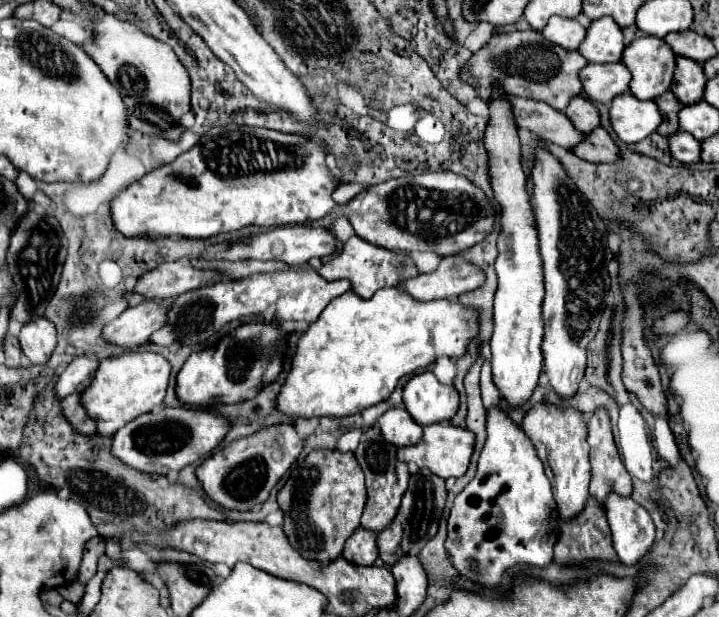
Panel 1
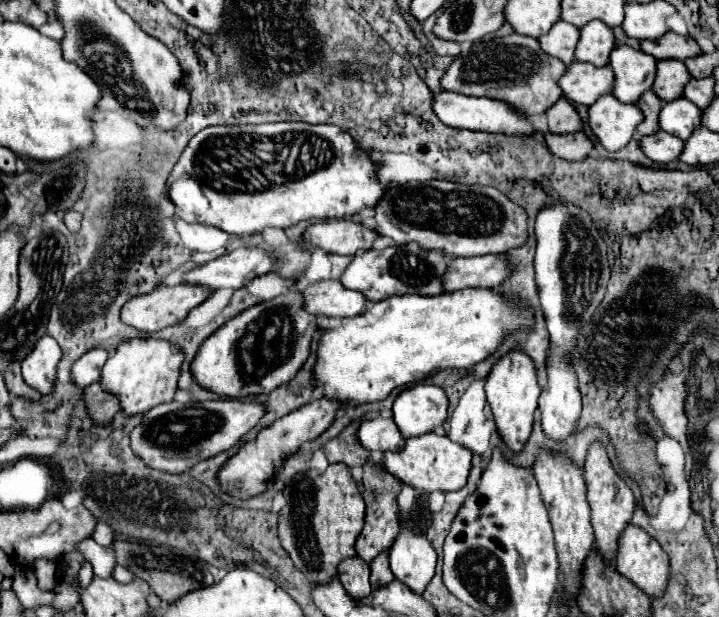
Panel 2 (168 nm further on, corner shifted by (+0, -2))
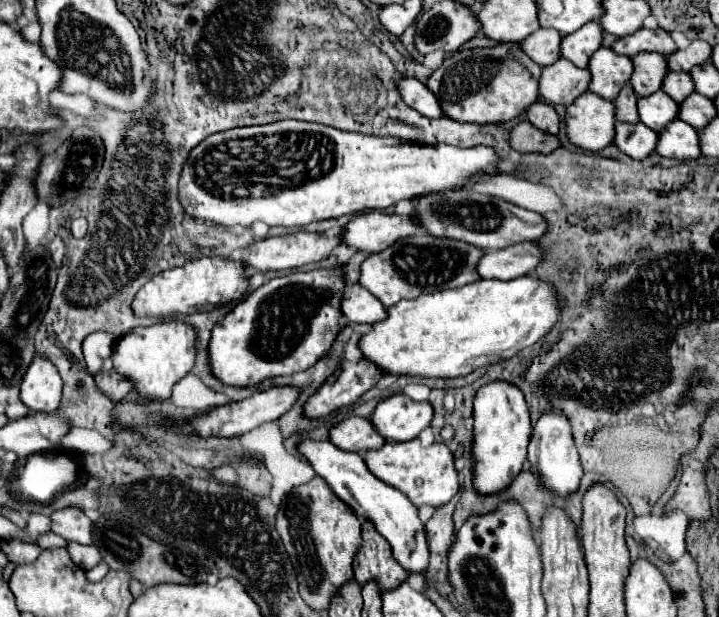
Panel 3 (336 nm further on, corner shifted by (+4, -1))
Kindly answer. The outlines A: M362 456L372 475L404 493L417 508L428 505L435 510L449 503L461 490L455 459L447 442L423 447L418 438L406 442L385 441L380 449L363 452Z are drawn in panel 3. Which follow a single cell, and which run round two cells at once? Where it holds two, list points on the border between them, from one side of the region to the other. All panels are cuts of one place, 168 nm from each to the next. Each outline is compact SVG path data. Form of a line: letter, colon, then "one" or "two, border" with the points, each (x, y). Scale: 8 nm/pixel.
A: one

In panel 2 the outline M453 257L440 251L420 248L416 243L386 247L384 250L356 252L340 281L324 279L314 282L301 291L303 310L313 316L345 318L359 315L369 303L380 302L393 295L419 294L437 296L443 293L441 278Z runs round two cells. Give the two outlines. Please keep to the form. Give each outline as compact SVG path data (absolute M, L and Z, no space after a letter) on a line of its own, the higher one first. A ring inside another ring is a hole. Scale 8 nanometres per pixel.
M416 243L390 246L384 250L358 251L342 273L340 282L348 289L364 293L369 303L380 302L393 295L437 296L443 293L441 278L452 259L440 251L420 248Z
M336 279L314 282L301 291L303 310L313 316L345 318L359 315L369 306L364 293L348 289Z

